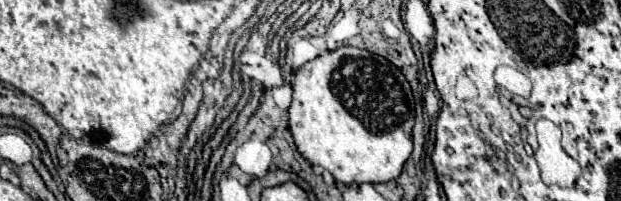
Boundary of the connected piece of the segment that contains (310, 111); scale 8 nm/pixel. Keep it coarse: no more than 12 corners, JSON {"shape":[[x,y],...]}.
{"shape":[[339,46],[293,76],[299,154],[343,184],[395,180],[411,86]]}

